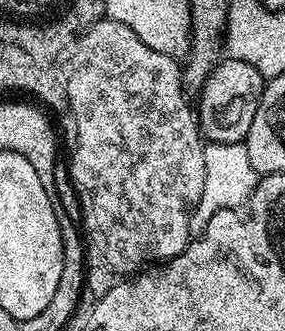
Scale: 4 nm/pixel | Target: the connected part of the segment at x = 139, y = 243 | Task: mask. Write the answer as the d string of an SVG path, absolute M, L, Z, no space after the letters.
M104 17L78 36L66 52L61 63L61 86L65 92L66 106L71 106L71 115L75 118L75 152L71 155L71 183L79 194L79 207L84 211L81 231L86 242L90 246L92 243L99 250L100 257L119 274L119 277L134 276L152 265L165 263L168 259L180 255L193 238L191 212L205 189L205 140L199 129L196 112L192 106L190 109L187 105L188 96L183 86L183 68L180 60L174 55L149 49L149 45L145 45L145 41L141 41L141 37L137 37L137 33L129 29L129 25L121 25L121 21Z

